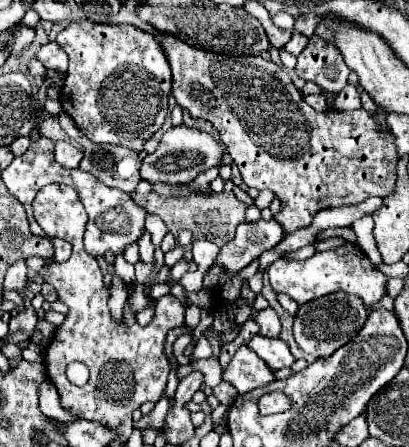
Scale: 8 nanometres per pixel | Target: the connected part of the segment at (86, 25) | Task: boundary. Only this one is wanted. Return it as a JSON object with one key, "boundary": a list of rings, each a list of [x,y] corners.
{"boundary":[[[72,20],[56,36],[56,42],[70,58],[60,102],[66,114],[70,114],[76,122],[78,130],[96,144],[118,144],[140,152],[144,142],[164,124],[168,112],[172,76],[162,44],[154,38],[154,34],[132,24],[100,24],[92,20]]]}

